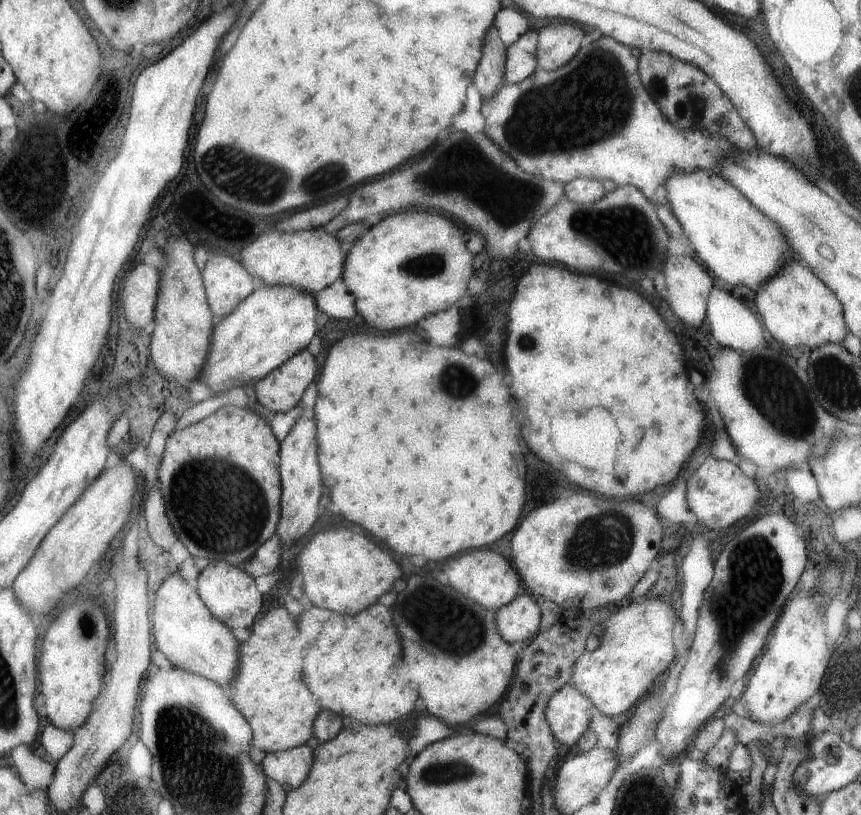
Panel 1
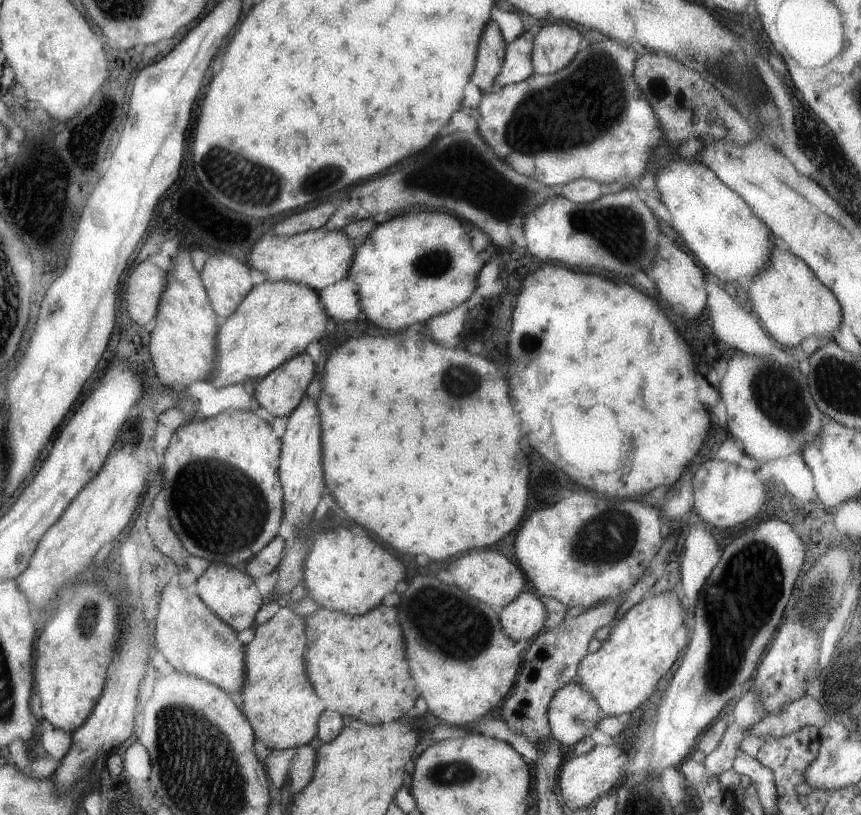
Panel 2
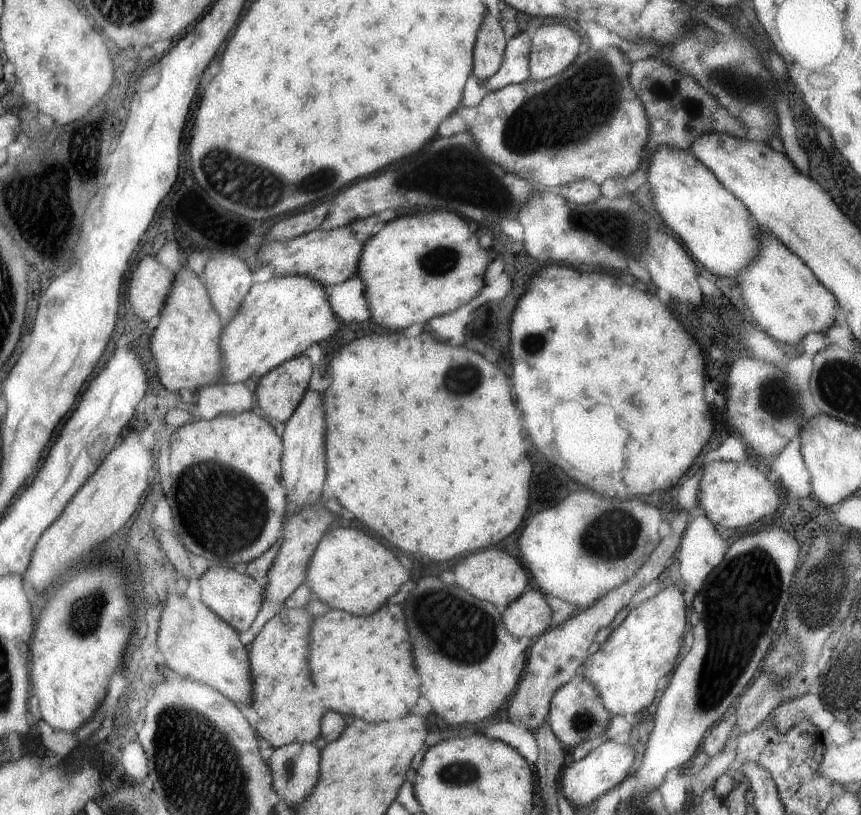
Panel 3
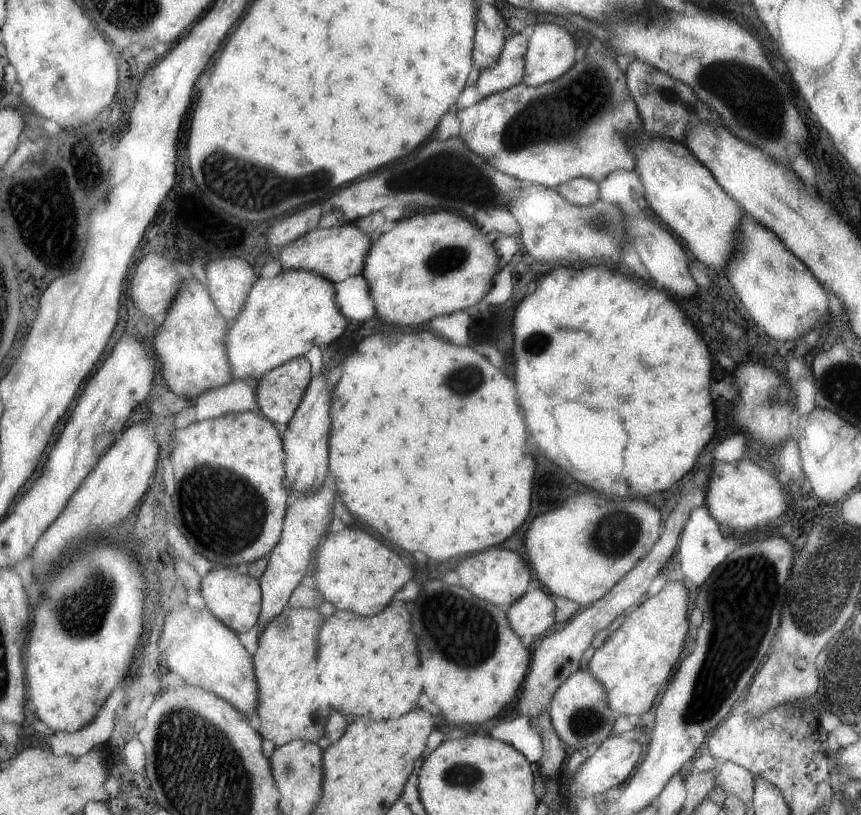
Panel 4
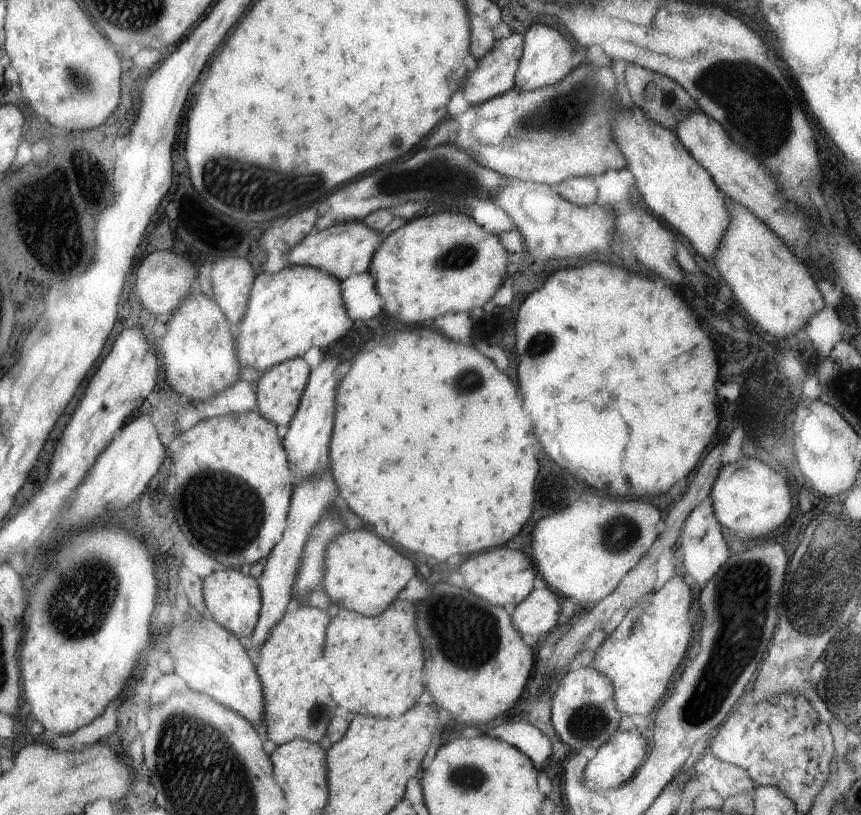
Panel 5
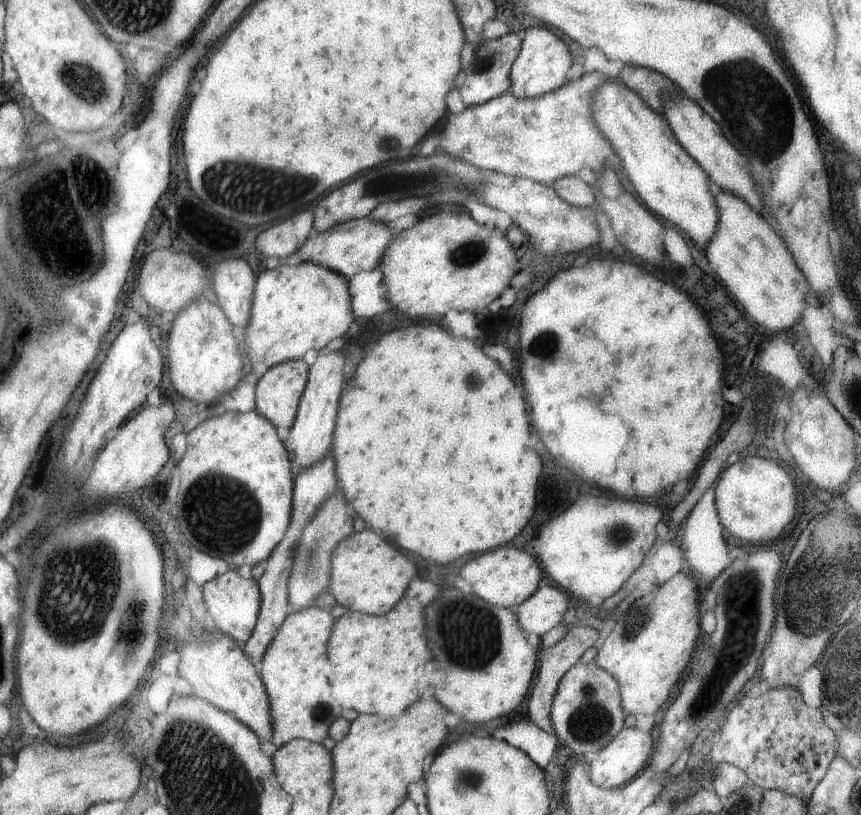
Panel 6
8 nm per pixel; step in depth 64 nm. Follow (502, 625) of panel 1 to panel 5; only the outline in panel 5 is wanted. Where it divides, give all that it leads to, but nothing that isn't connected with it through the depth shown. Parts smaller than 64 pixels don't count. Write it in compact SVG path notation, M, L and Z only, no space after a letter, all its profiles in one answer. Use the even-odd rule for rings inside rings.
M539 586L523 604L519 604L513 612L515 628L523 636L535 636L543 638L545 634L551 634L555 626L559 626L559 616L561 616L561 600L563 596L557 594L553 588Z

